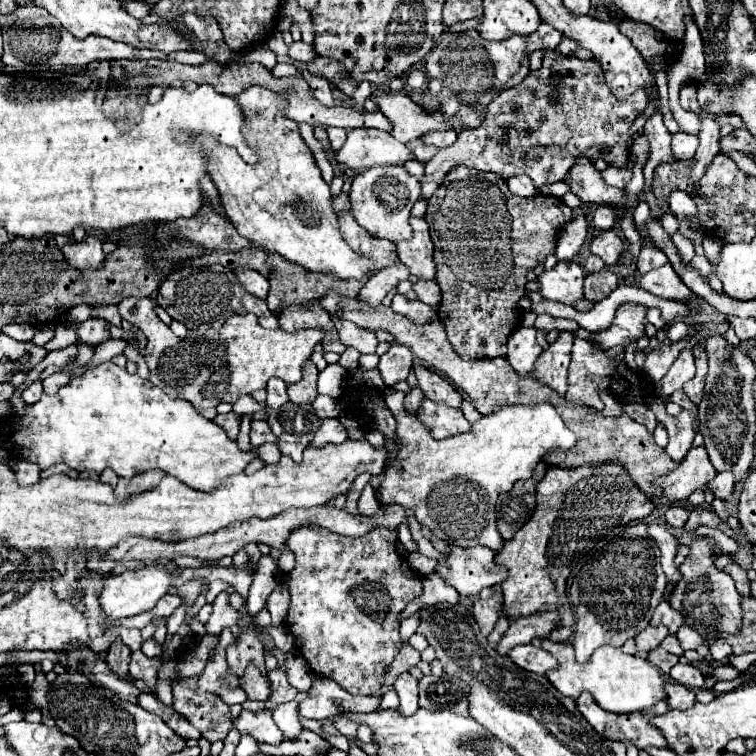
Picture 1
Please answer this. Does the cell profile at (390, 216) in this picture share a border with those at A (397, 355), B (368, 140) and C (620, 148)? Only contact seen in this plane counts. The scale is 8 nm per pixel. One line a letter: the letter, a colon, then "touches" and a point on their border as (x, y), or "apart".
A: apart
B: touches (379, 165)
C: touches (419, 189)

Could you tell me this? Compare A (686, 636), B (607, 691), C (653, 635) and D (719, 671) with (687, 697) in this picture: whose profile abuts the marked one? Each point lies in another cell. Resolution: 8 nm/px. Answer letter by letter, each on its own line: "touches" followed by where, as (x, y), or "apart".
A: apart
B: touches (666, 690)
C: apart
D: apart

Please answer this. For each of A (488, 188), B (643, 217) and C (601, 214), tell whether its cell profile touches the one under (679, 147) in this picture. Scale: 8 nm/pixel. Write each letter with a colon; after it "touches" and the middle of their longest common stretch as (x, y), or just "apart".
A: apart
B: apart
C: apart

